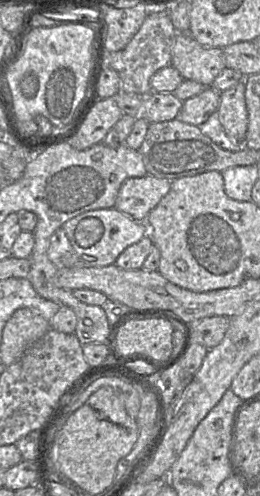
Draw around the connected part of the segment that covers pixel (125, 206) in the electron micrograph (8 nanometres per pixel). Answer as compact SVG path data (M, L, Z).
M148 174L128 178L118 191L115 208L135 221L145 222L150 211L169 192L171 181Z

